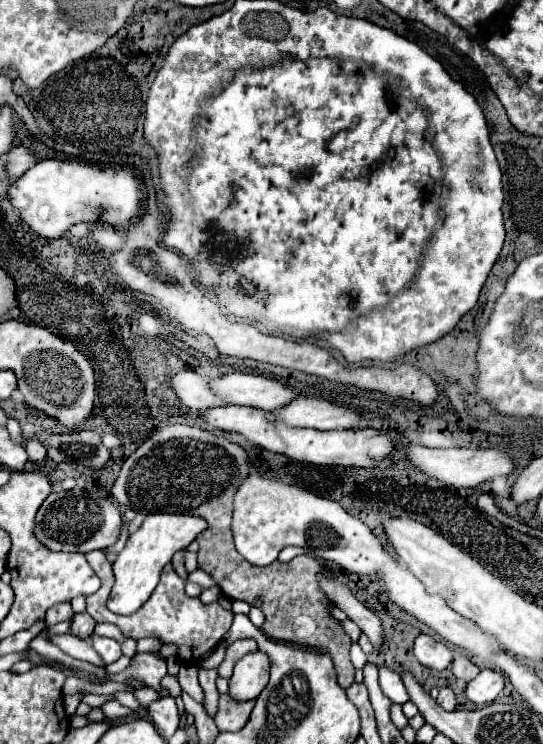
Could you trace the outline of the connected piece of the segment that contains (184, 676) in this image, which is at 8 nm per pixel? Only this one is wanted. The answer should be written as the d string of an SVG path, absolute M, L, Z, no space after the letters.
M181 664L181 670L177 674L177 680L179 680L183 692L187 692L193 700L203 702L203 688L199 686L197 668L193 664Z

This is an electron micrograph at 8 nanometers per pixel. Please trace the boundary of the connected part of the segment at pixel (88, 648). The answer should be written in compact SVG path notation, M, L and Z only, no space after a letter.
M59 634L59 636L53 636L49 638L53 644L57 644L65 654L69 654L71 658L77 658L77 660L83 660L83 662L89 662L93 666L101 666L105 668L105 662L99 658L99 654L95 652L95 648L91 646L89 640L79 640L77 636L71 636L71 634Z

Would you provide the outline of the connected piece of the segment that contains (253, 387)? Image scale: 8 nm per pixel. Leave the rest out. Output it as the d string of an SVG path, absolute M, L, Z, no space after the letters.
M231 372L213 378L209 380L209 388L227 404L261 408L267 412L273 412L279 408L279 404L287 404L287 400L297 396L297 392L281 386L275 380L243 372Z

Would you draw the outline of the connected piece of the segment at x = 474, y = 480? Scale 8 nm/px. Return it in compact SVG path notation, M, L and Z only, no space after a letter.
M407 446L407 454L401 456L401 460L407 460L413 468L421 470L427 476L435 476L435 480L455 486L455 488L475 488L481 482L495 478L495 476L507 476L515 470L515 462L501 450L489 448L489 450L469 450L469 448L425 448L425 446Z

